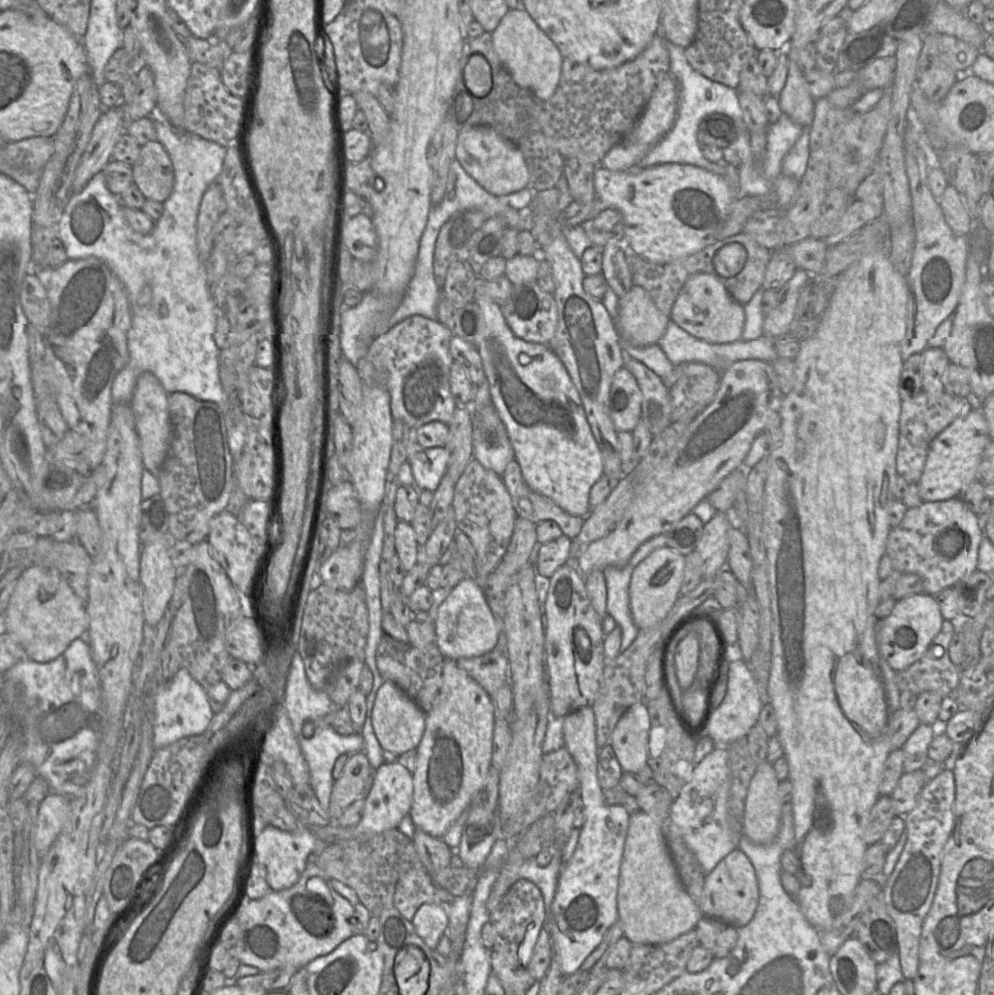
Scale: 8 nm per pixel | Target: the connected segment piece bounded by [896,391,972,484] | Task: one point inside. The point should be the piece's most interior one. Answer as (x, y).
(922, 419)

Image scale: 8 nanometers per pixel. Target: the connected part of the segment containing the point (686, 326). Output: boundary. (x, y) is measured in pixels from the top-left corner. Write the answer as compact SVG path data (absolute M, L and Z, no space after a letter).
M696 273L682 286L670 313L670 319L690 335L712 344L731 343L742 337L745 313L724 285L713 275Z

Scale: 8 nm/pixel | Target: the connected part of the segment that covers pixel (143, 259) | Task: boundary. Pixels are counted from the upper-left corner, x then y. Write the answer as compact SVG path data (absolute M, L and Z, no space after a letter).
M159 114L151 116L155 123L157 141L166 149L174 169L172 192L163 202L162 216L155 222L151 233L141 234L130 226L124 216L120 197L108 189L104 173L100 171L81 192L69 198L57 226L57 237L64 244L69 260L97 257L105 261L128 295L132 312L132 325L128 333L129 359L113 382L113 403L130 403L138 377L143 372L154 374L168 394L184 392L200 400L214 402L224 414L228 442L236 462L243 453L248 428L245 413L243 420L237 419L235 403L227 396L220 380L219 357L222 349L215 340L216 322L220 312L209 286L206 264L200 259L197 248L197 221L202 197L208 186L216 182L221 174L227 147L178 129Z

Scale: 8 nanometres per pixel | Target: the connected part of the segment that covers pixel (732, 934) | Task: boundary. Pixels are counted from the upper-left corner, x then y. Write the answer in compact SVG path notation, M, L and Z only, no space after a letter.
M705 915L698 921L694 930L700 946L708 949L715 958L728 956L738 940L737 928Z

